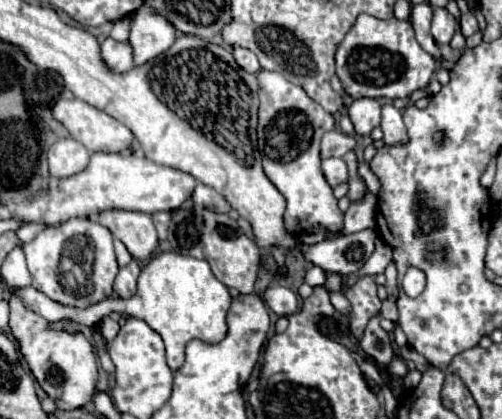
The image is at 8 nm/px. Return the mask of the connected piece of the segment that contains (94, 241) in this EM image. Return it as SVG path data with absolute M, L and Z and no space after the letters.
M74 218L60 228L42 230L30 244L22 244L22 248L32 276L32 286L50 300L64 306L88 308L112 296L118 264L112 248L112 234L102 224L92 222L90 218Z

